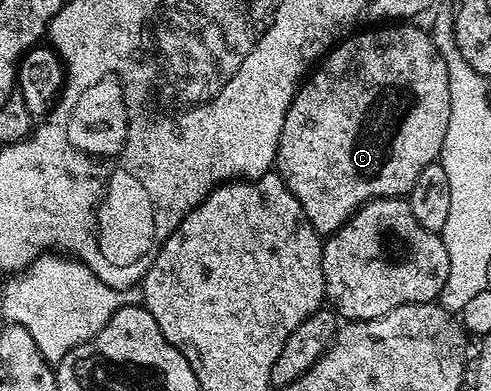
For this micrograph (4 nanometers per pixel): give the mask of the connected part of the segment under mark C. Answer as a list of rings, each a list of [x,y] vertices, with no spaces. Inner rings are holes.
[[[400,21],[395,25],[380,25],[375,29],[364,29],[335,44],[332,50],[319,60],[315,70],[300,84],[300,90],[296,92],[294,101],[286,113],[274,167],[284,178],[294,197],[298,197],[298,205],[302,205],[302,213],[306,213],[310,225],[321,237],[333,235],[359,207],[363,207],[371,199],[403,196],[412,188],[412,183],[418,181],[420,169],[439,160],[440,150],[446,141],[446,129],[450,125],[450,77],[446,73],[446,61],[441,57],[431,34],[425,28],[423,31],[422,28],[411,27],[408,23],[411,22]]]

